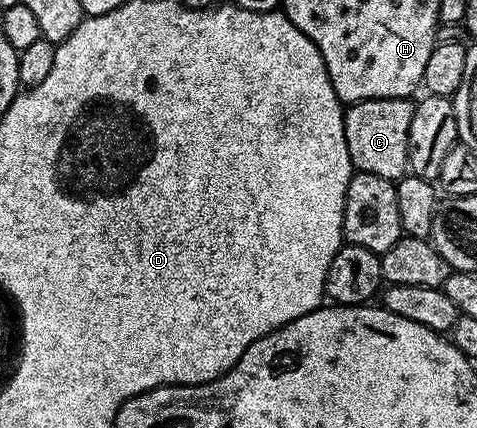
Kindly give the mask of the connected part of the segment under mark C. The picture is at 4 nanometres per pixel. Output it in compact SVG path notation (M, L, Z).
M367 98L364 102L351 103L344 112L344 135L353 167L362 174L373 174L393 180L405 177L409 173L410 120L414 120L412 98Z

